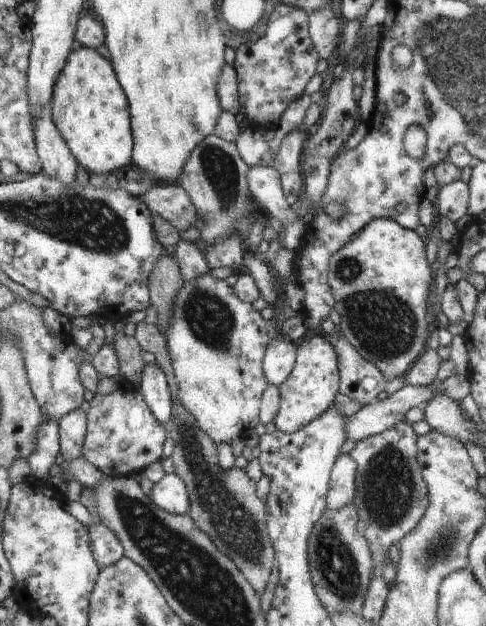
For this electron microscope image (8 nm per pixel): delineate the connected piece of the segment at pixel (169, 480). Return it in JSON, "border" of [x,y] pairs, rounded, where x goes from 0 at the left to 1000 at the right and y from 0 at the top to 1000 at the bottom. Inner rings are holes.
{"border":[[[342,757],[315,772],[313,800],[348,821],[379,823],[389,815],[391,799],[379,770],[360,757]]]}

